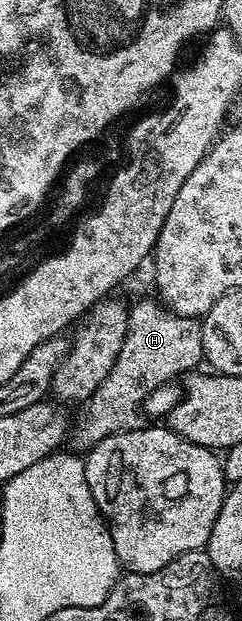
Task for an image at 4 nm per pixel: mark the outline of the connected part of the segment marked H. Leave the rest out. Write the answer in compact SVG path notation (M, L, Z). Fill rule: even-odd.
M152 299L131 304L128 332L122 341L122 347L118 349L114 365L110 373L106 373L106 381L102 381L92 398L87 400L83 408L84 416L77 423L75 420L71 428L70 447L72 443L73 452L87 453L102 441L106 441L106 437L137 431L145 426L146 419L140 412L144 402L163 383L168 383L179 375L187 376L199 368L196 366L201 366L204 350L200 323L196 319L174 315L163 303Z

